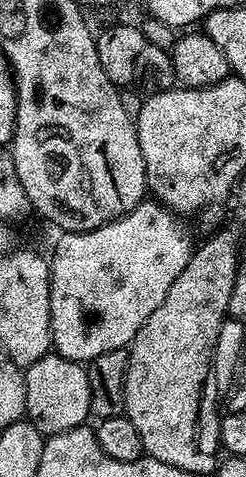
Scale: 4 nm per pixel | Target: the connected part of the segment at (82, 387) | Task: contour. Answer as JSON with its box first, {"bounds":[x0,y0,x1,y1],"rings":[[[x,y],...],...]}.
{"bounds":[25,353,91,436],"rings":[[[57,353],[40,357],[40,361],[25,368],[26,413],[25,418],[42,430],[43,436],[64,433],[83,426],[91,418],[89,370],[81,363],[74,363]]]}

